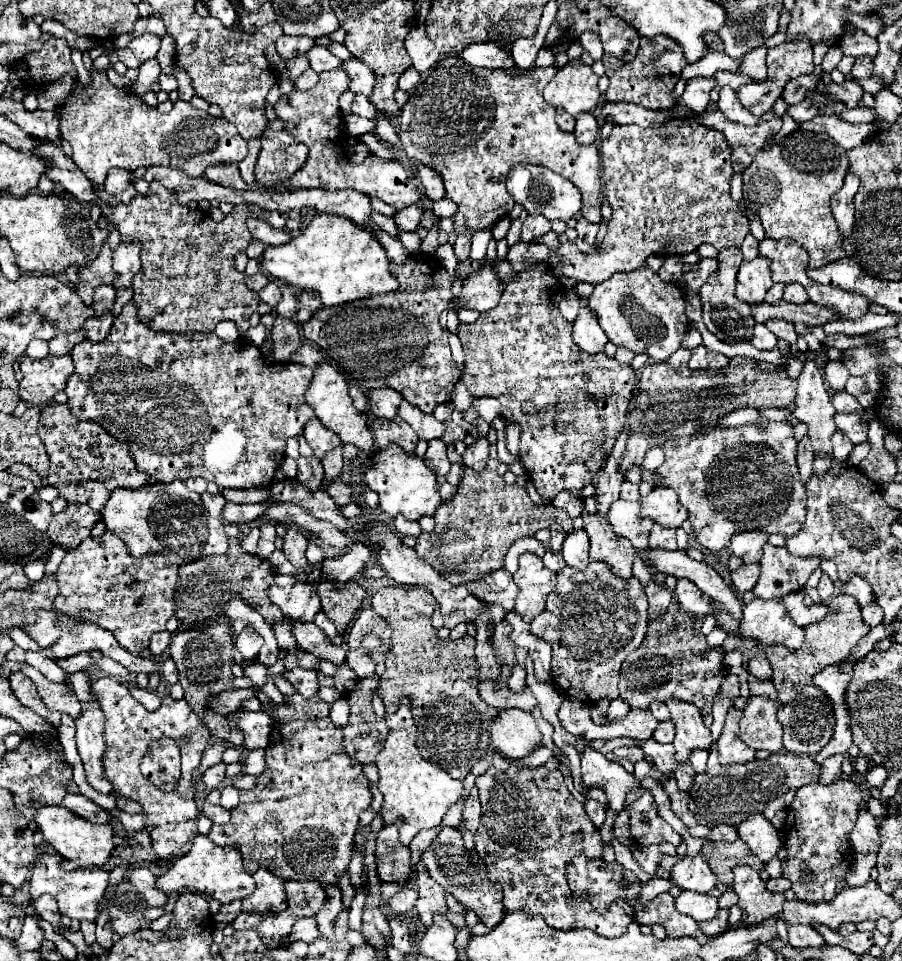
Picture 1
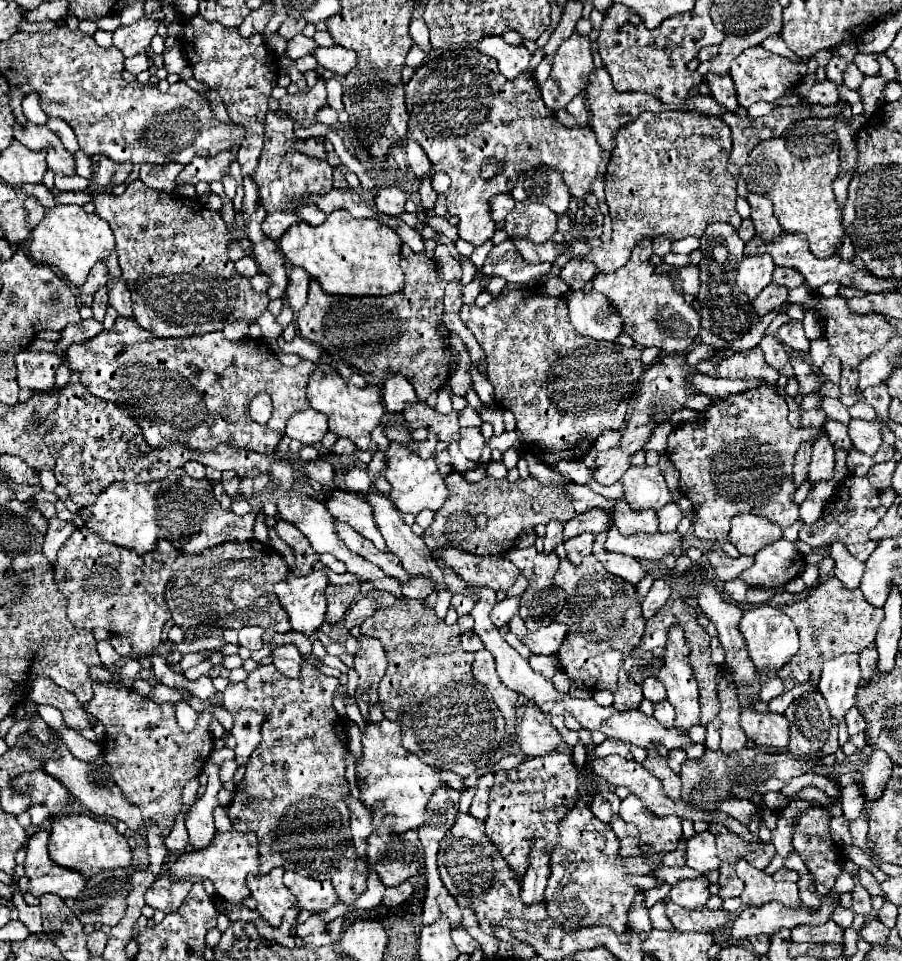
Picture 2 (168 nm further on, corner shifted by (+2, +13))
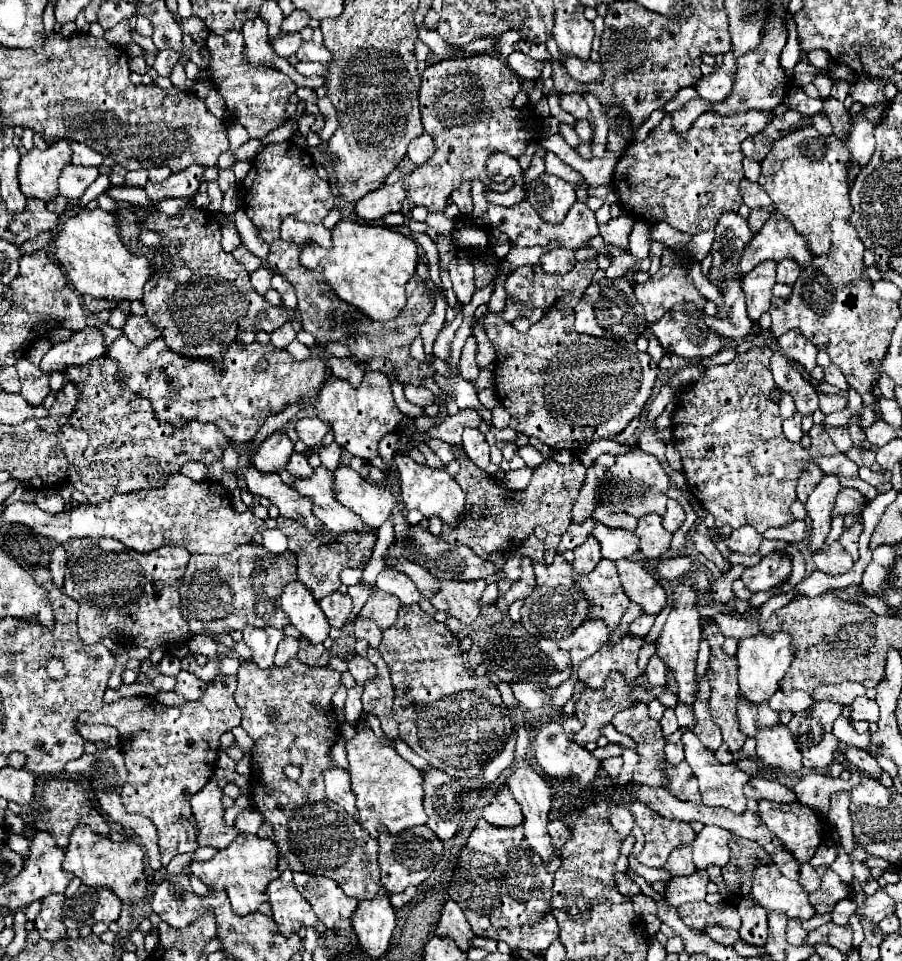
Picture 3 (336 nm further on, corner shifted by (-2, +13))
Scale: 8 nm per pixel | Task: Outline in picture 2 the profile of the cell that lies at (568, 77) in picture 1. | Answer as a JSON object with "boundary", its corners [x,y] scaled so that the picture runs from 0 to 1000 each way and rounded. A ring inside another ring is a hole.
{"boundary":[[[639,32],[623,43],[614,57],[608,84],[599,93],[603,109],[616,118],[625,113],[650,91],[650,74],[659,74],[654,41]]]}

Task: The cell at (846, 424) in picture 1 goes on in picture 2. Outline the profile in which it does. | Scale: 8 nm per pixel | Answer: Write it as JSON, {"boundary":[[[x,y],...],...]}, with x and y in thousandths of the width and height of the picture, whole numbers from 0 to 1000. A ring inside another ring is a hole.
{"boundary":[[[914,413],[914,417],[911,417],[911,426],[918,430],[918,434],[920,434],[920,436],[925,436],[925,438],[931,438],[931,440],[940,442],[940,438],[942,438],[940,424],[938,424],[938,421],[933,421],[929,415]]]}

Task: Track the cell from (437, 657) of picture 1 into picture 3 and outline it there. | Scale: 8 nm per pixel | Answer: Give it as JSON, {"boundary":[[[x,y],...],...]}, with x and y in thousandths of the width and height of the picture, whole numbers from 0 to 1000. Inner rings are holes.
{"boundary":[[[463,627],[443,632],[437,652],[424,657],[419,680],[428,688],[437,711],[437,746],[443,752],[441,767],[459,784],[501,809],[530,809],[537,796],[559,781],[568,765],[568,752],[554,719],[543,711],[541,704],[528,704],[525,698],[517,694],[517,688],[510,686],[510,667],[494,648],[488,648],[468,636]]]}

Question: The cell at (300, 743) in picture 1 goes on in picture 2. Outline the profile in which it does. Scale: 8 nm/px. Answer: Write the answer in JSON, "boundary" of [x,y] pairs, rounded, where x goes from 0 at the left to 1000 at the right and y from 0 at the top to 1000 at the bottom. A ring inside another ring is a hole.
{"boundary":[[[337,688],[333,704],[328,707],[308,702],[304,692],[288,692],[275,700],[273,709],[255,711],[248,717],[248,738],[253,742],[264,742],[266,738],[297,742],[297,750],[290,754],[290,771],[279,781],[273,794],[273,804],[266,813],[277,819],[268,819],[273,823],[259,825],[259,834],[253,838],[253,850],[257,852],[262,865],[282,865],[286,869],[290,908],[299,908],[304,902],[313,900],[317,906],[326,906],[335,913],[361,915],[370,921],[377,938],[390,942],[406,927],[408,896],[406,892],[395,890],[386,856],[386,838],[381,836],[381,827],[386,825],[386,813],[381,809],[381,781],[386,779],[386,767],[377,754],[377,744],[368,736],[368,721],[373,715],[373,707],[357,702]]]}

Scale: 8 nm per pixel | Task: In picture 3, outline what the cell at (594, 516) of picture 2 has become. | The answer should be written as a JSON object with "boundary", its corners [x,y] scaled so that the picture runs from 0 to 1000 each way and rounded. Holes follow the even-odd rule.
{"boundary":[[[654,538],[654,540],[650,540],[647,544],[634,544],[630,550],[627,550],[627,555],[623,557],[623,563],[621,563],[621,567],[616,569],[616,573],[619,575],[623,575],[623,573],[627,573],[627,571],[636,571],[636,569],[641,569],[645,563],[650,563],[652,559],[654,559],[654,553],[659,553],[659,540]]]}

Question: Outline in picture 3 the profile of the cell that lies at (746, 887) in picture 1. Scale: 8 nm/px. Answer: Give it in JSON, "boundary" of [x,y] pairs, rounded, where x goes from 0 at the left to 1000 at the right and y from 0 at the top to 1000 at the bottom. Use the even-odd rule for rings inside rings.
{"boundary":[[[858,898],[836,904],[831,931],[847,946],[871,950],[876,956],[894,958],[902,952],[896,929],[882,917],[871,915]]]}

